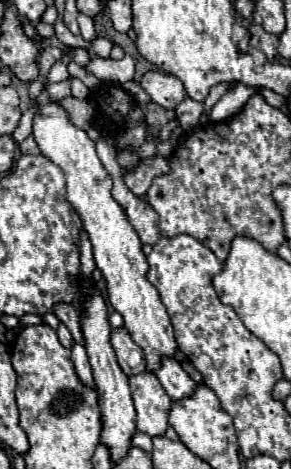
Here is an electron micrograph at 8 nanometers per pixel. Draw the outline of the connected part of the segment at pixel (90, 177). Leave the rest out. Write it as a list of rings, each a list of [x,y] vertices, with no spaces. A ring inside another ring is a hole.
[[[46,89],[36,99],[40,113],[34,119],[34,137],[44,157],[52,159],[62,167],[66,175],[66,199],[78,211],[84,229],[90,235],[94,247],[96,267],[106,279],[110,305],[124,317],[124,327],[130,331],[132,339],[142,347],[146,357],[146,369],[152,373],[160,369],[164,357],[174,357],[178,343],[174,339],[174,327],[160,301],[156,287],[148,281],[148,259],[142,253],[142,243],[128,223],[124,209],[112,197],[112,179],[102,167],[94,141],[88,139],[86,131],[74,127],[68,121],[66,111],[58,103],[48,103]]]

